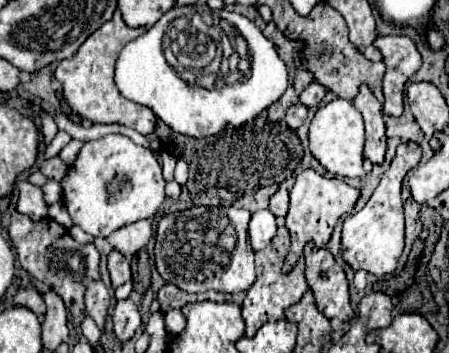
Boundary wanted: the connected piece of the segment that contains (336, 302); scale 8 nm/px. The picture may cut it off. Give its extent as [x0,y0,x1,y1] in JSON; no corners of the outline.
[305,248,353,320]

